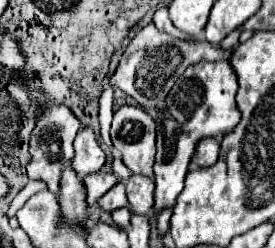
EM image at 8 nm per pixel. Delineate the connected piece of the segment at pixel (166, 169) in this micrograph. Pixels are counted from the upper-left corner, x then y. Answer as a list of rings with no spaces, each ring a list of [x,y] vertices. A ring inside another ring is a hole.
[[[227,60],[193,64],[185,70],[185,74],[171,88],[169,96],[165,98],[165,110],[157,118],[157,158],[155,158],[155,164],[153,164],[155,184],[157,184],[157,188],[155,188],[155,214],[165,206],[173,206],[175,198],[181,194],[183,182],[185,182],[185,176],[187,176],[187,166],[189,166],[189,162],[195,154],[199,140],[223,138],[225,134],[233,132],[233,128],[239,124],[241,112],[239,112],[237,102],[235,102],[235,92],[237,92],[237,78],[235,78],[235,72],[231,70]]]

